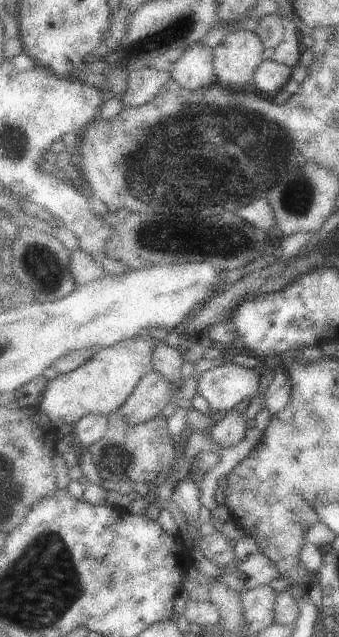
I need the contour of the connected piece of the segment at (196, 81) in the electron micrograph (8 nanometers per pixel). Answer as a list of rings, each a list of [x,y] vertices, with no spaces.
[[[193,43],[173,64],[172,80],[183,89],[196,91],[218,83],[214,67],[214,48]]]

